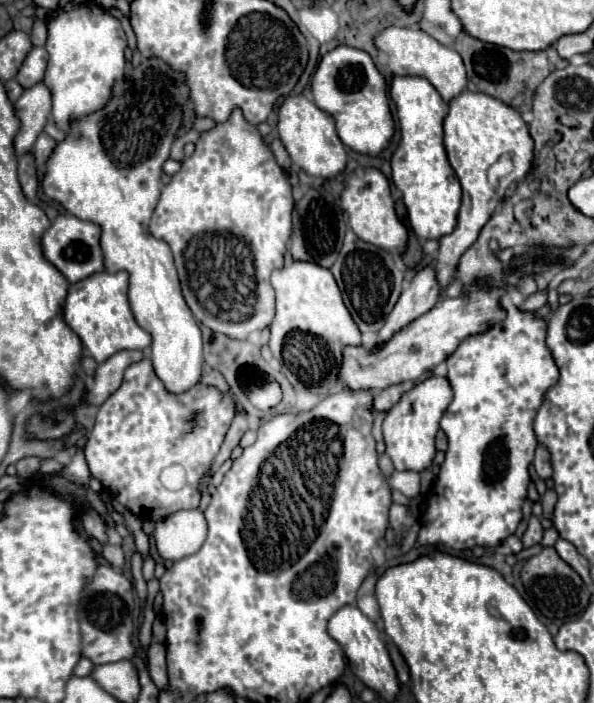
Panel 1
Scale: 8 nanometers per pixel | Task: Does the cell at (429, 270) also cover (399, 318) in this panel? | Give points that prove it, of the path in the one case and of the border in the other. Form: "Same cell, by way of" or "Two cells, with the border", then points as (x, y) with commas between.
Same cell, by way of (414, 314)

